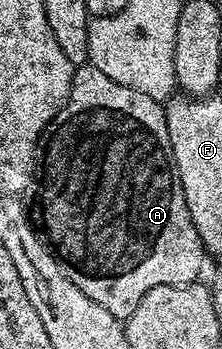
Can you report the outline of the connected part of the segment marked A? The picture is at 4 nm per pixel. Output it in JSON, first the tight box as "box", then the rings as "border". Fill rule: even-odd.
{"box":[29,65,205,320],"border":[[[79,65],[74,68],[69,97],[45,132],[45,142],[41,147],[41,170],[34,184],[34,191],[35,204],[30,204],[29,218],[35,230],[39,232],[39,238],[46,243],[55,260],[61,265],[65,277],[69,277],[69,281],[73,281],[73,285],[77,285],[77,289],[81,289],[85,297],[93,297],[93,301],[97,301],[101,309],[109,309],[109,313],[113,313],[119,320],[126,320],[127,316],[133,313],[133,309],[141,305],[141,297],[145,297],[145,293],[149,293],[153,285],[193,283],[202,276],[199,274],[203,271],[203,259],[205,260],[203,242],[189,217],[185,193],[179,180],[179,170],[175,168],[164,104],[145,93],[137,93],[137,89],[129,89],[129,85],[113,81],[113,77],[105,77],[101,69],[90,65]]]}

